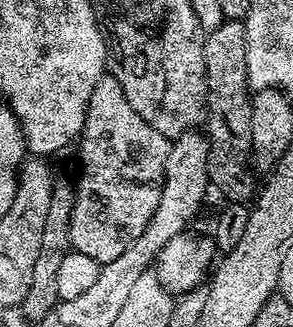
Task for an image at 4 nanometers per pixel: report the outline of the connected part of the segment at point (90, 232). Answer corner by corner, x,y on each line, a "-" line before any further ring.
105,75
98,79
94,95
86,111
86,123
78,138
80,145
80,169
84,174
75,178
74,211
70,215
70,243
72,249
88,258
94,259
100,266
118,259
142,235
142,231
154,215
164,186
164,168
168,154
169,138
162,136
126,99
118,79

